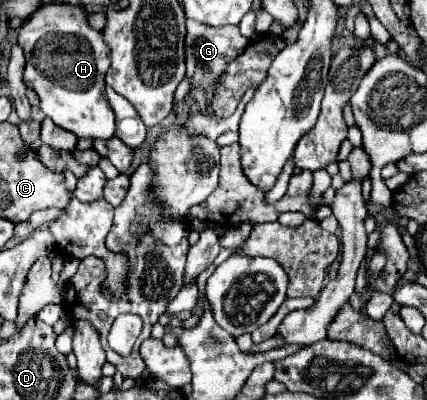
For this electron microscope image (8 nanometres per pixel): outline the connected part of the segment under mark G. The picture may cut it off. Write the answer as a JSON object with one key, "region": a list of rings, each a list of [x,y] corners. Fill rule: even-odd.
{"region":[[[187,26],[187,38],[185,38],[185,56],[187,56],[187,76],[191,78],[193,86],[203,86],[207,92],[207,100],[211,100],[215,82],[223,74],[225,66],[235,60],[235,56],[241,54],[249,44],[247,38],[241,36],[239,26]]]}

